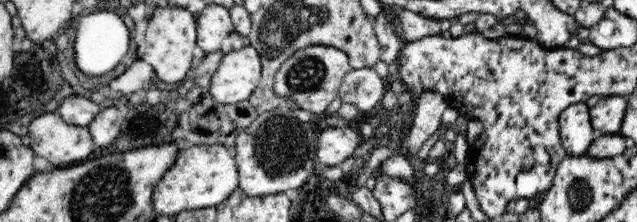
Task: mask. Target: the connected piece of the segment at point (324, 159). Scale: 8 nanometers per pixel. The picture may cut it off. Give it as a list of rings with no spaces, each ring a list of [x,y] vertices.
[[[350,126],[329,127],[319,134],[316,161],[325,166],[337,166],[354,154],[362,142],[359,131]]]

